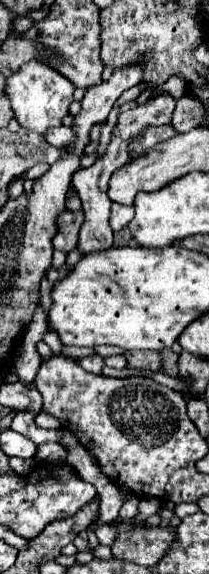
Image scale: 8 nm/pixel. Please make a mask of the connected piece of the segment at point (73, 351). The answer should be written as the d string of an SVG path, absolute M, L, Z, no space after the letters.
M63 346L60 354L66 357L82 359L86 356L90 356L90 354L94 354L94 352L96 352L96 350L90 347Z

